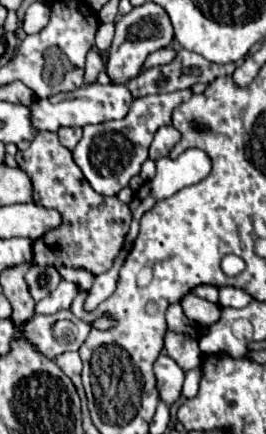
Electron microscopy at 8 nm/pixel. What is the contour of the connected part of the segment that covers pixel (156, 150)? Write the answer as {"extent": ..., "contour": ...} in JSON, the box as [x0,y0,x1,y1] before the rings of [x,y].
{"extent":[149,125,177,161],"contour":[[[167,125],[163,129],[157,129],[155,139],[149,147],[149,159],[157,161],[159,157],[167,157],[169,151],[175,147],[175,143],[177,143],[177,129],[175,127]]]}

